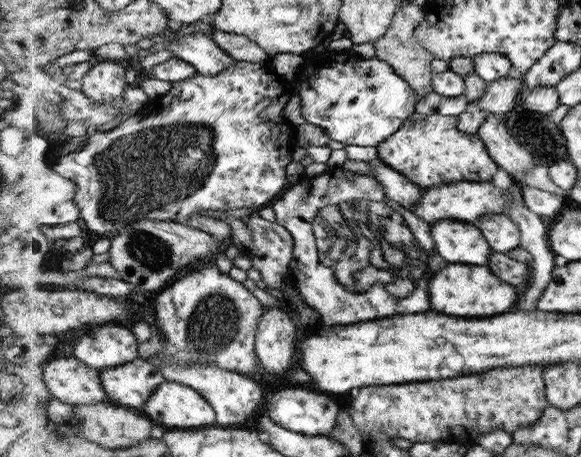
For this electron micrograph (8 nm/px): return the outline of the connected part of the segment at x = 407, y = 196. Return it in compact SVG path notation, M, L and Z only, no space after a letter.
M379 157L371 162L371 175L373 179L379 181L379 185L383 187L385 195L390 200L396 201L409 211L423 194L423 189L418 184L407 179L401 172L395 171L395 168L385 164L383 160L379 161Z

